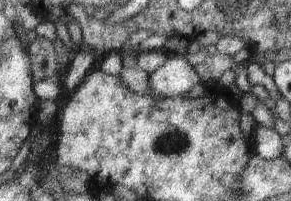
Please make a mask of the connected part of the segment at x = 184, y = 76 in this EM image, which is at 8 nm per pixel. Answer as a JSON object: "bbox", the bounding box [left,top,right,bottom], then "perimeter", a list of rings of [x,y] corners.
{"bbox":[149,55,202,98],"perimeter":[[[168,55],[166,64],[149,77],[153,94],[166,98],[186,96],[202,83],[196,69],[183,55]]]}

